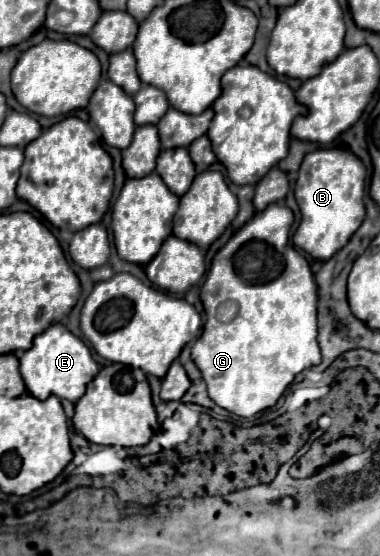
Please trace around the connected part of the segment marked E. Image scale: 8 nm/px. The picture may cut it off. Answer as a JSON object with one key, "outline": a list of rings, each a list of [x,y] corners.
{"outline":[[[52,324],[48,330],[36,336],[32,348],[26,350],[20,358],[20,374],[24,378],[26,390],[38,400],[58,396],[78,402],[84,396],[86,386],[96,378],[98,370],[100,366],[92,358],[90,348],[62,324]]]}

